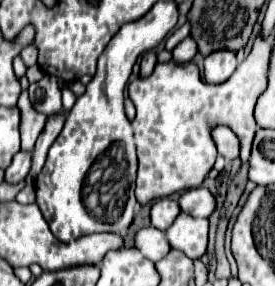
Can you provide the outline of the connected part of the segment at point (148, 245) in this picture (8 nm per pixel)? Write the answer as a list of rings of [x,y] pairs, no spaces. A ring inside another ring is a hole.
[[[149,226],[149,228],[141,228],[135,234],[135,246],[141,250],[141,254],[153,262],[159,262],[163,256],[169,254],[171,246],[169,240],[165,236],[165,232]]]

